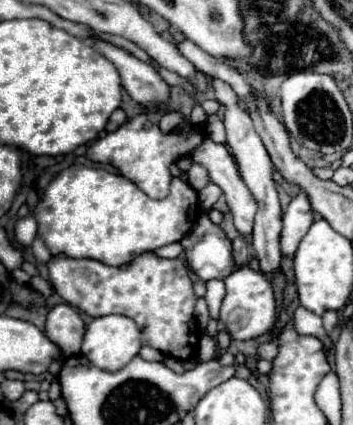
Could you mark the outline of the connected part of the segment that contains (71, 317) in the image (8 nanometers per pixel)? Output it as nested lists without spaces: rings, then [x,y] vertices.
[[[59,304],[47,314],[45,334],[55,342],[65,356],[75,356],[81,350],[85,322],[79,312],[69,304]]]

